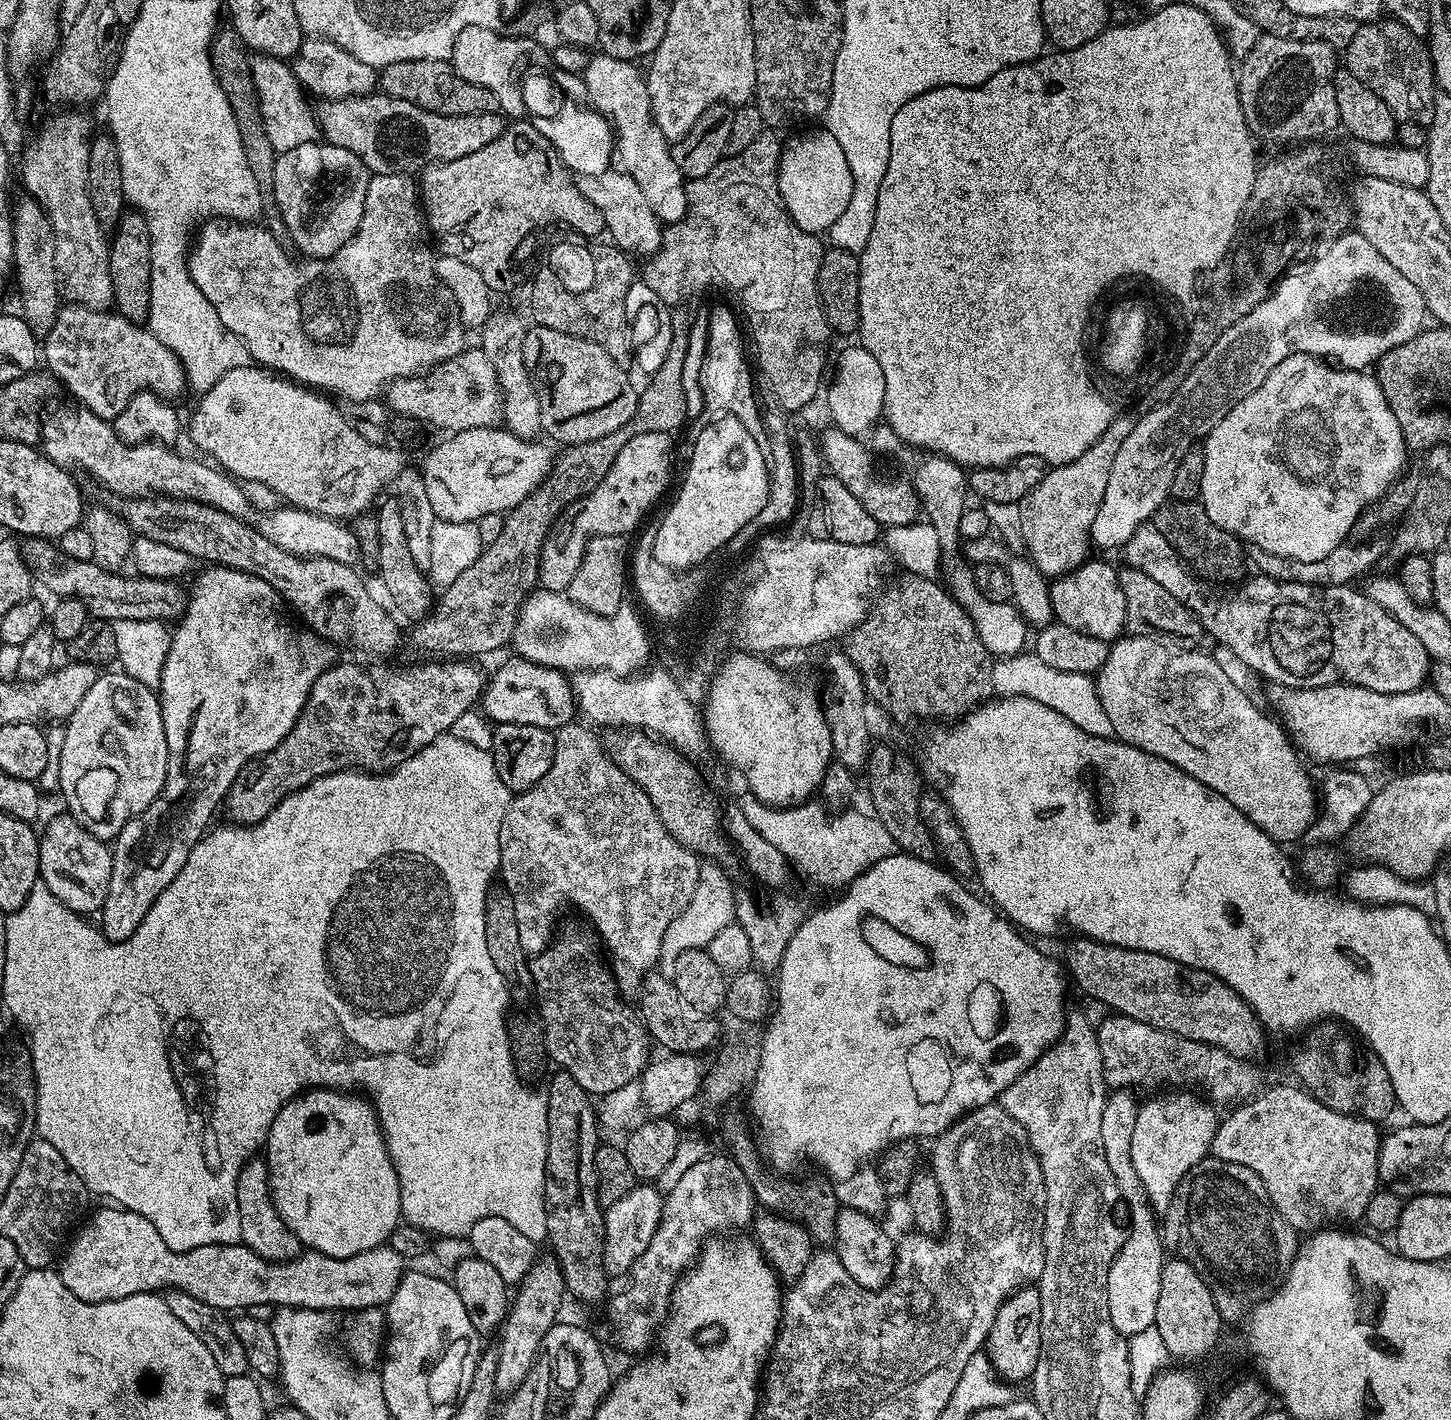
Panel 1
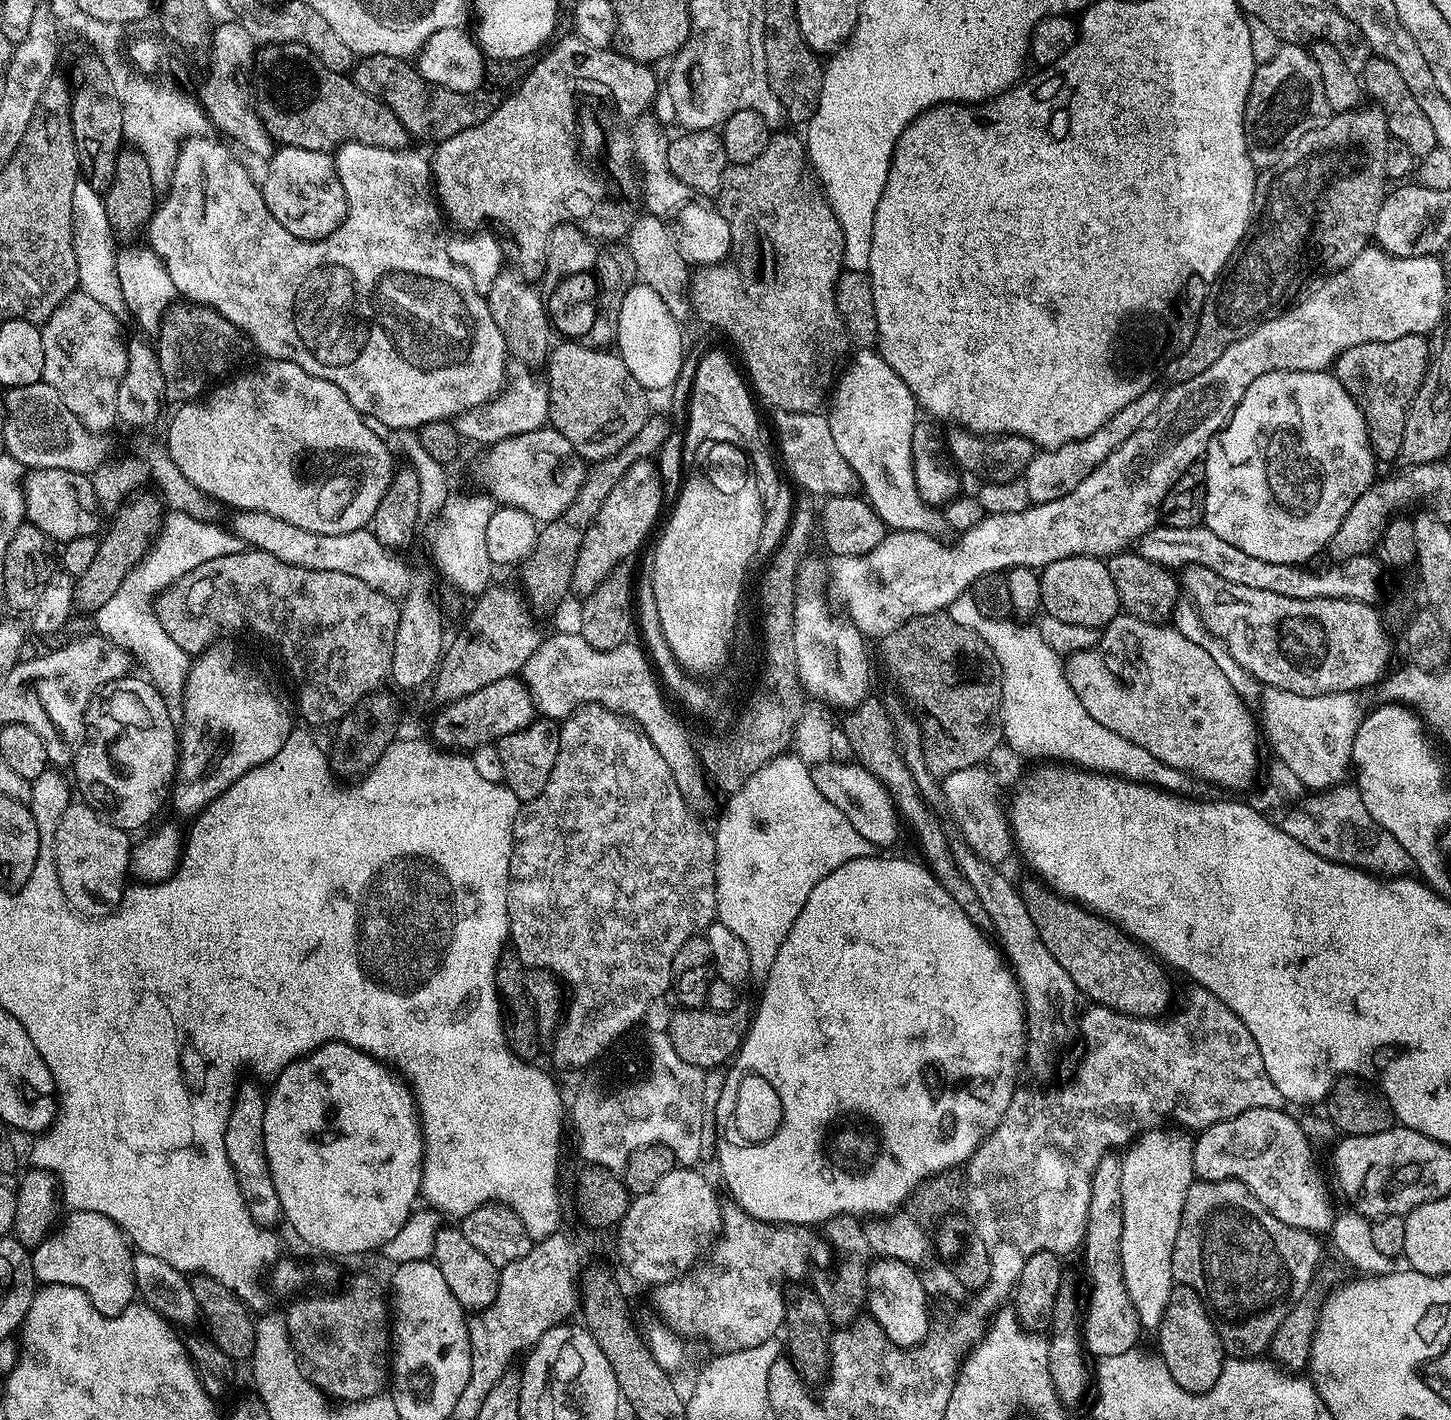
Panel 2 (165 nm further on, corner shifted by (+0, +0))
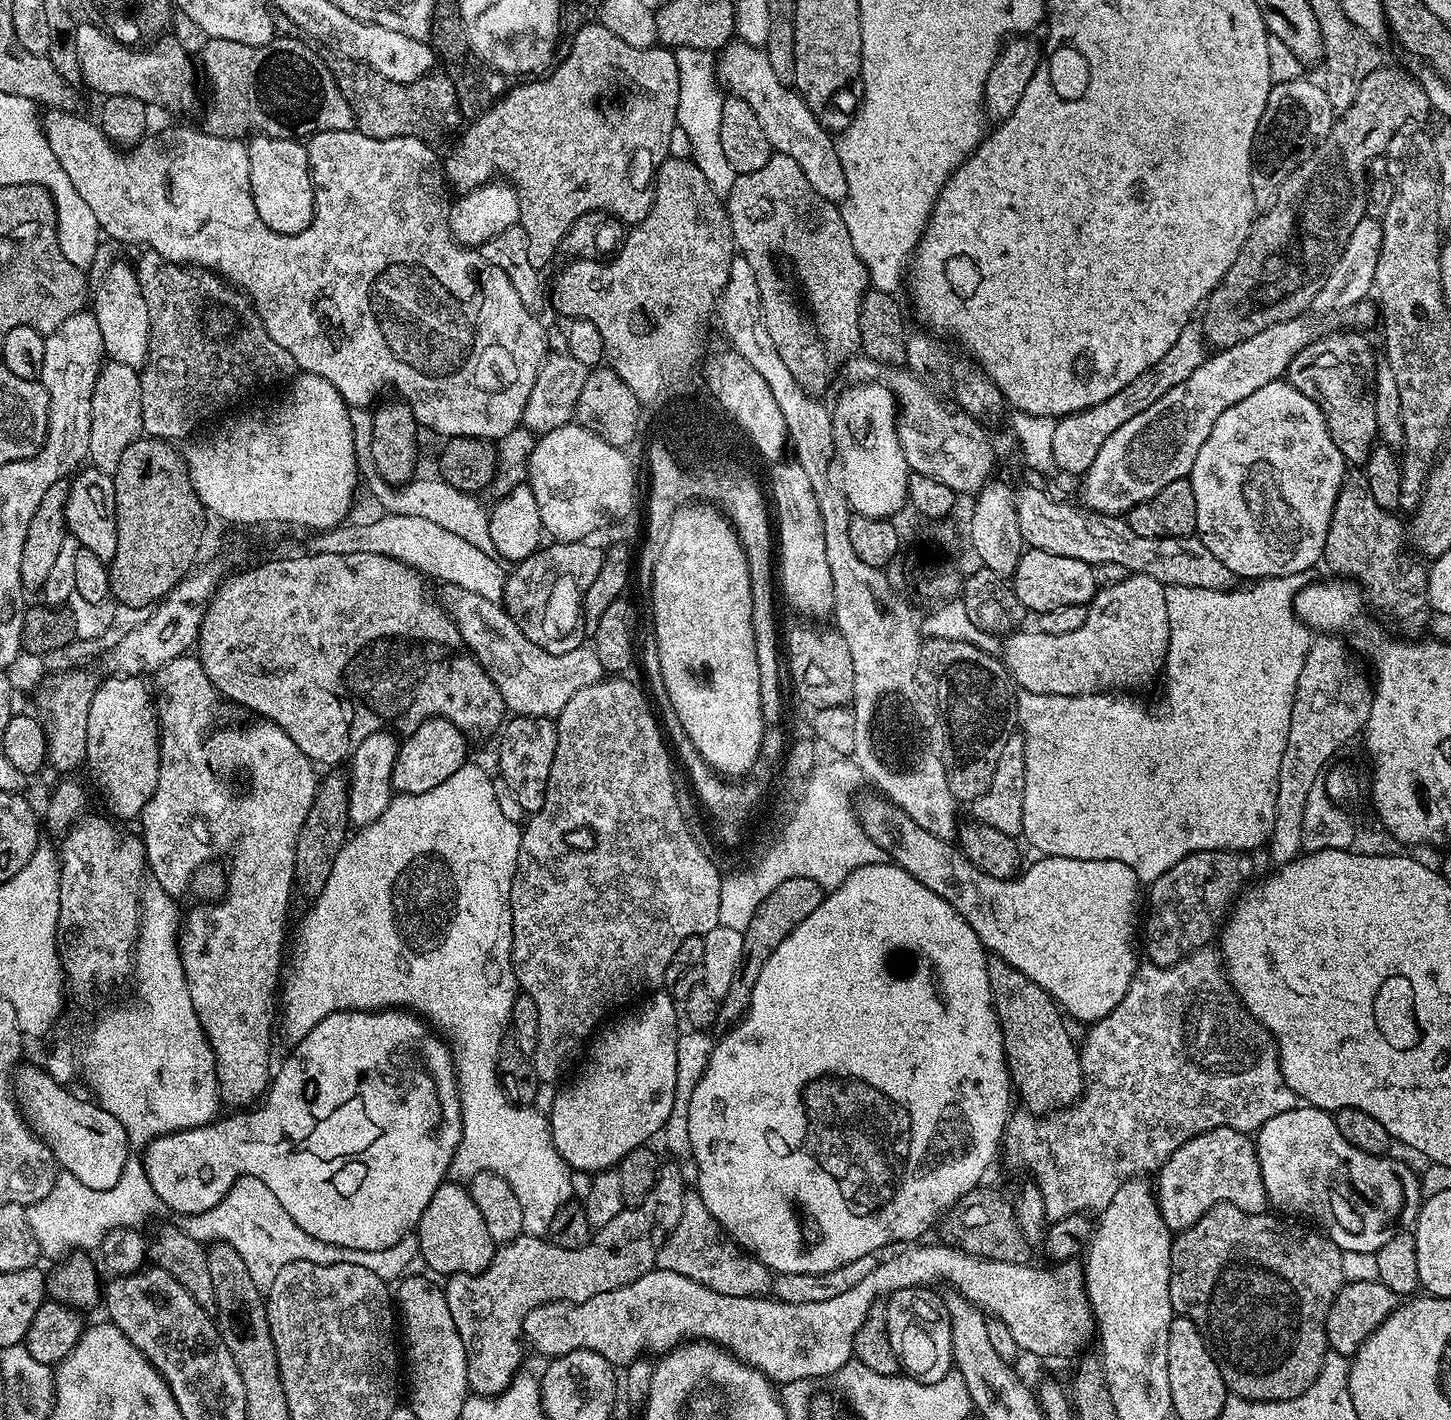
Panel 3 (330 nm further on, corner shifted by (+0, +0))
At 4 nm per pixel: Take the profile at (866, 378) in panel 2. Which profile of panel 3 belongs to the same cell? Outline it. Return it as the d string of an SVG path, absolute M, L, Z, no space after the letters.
M881 381L858 384L841 394L835 406L832 406L831 414L838 474L840 472L842 476L840 488L845 500L848 501L849 508L855 515L864 517L884 519L895 517L907 505L909 478L912 471L906 462L906 456L902 453L901 443L898 442L896 428L898 405L891 388Z

